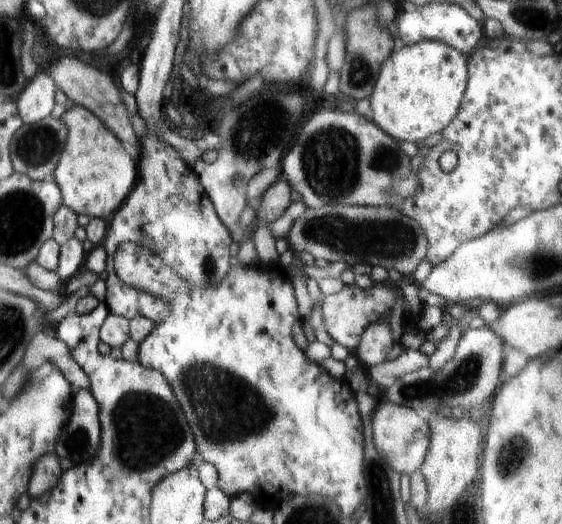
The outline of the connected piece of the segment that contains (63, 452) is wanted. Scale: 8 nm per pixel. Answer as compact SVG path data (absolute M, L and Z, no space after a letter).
M72 389L72 400L74 406L70 408L70 415L56 442L54 453L60 460L68 458L72 467L78 468L90 464L92 458L99 455L98 446L103 434L102 415L94 394L89 390Z

